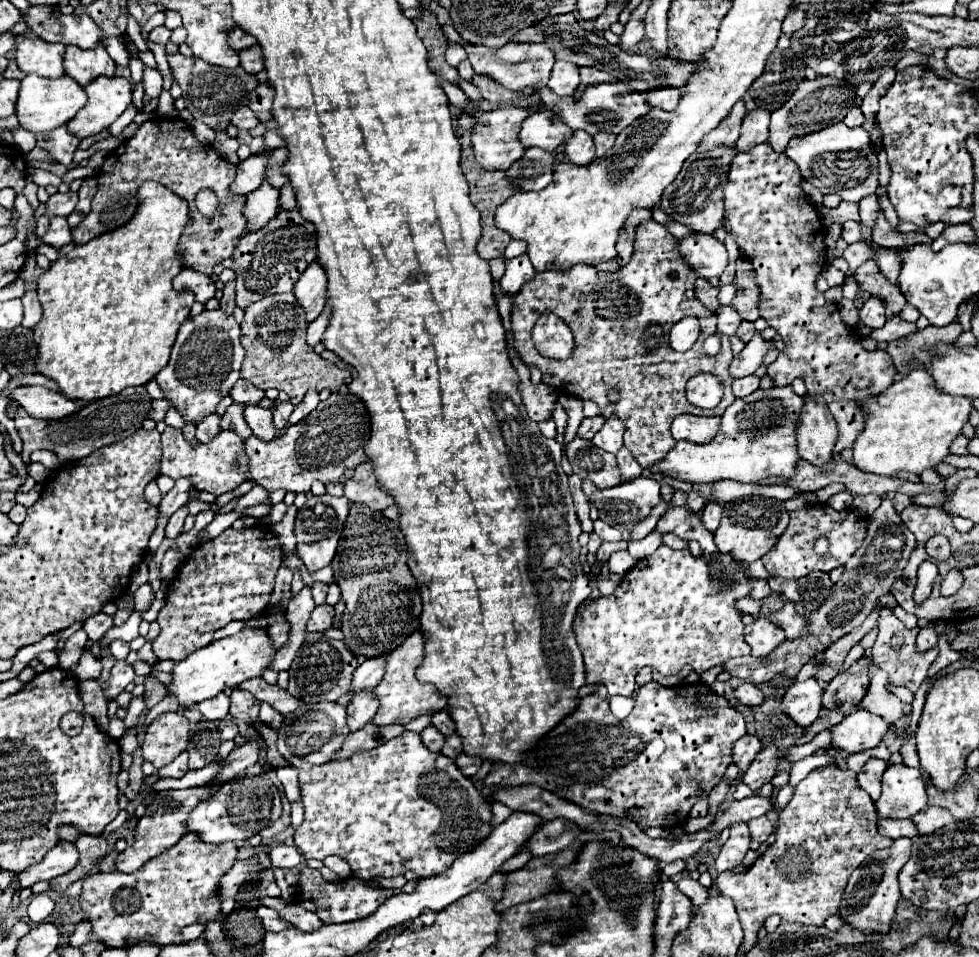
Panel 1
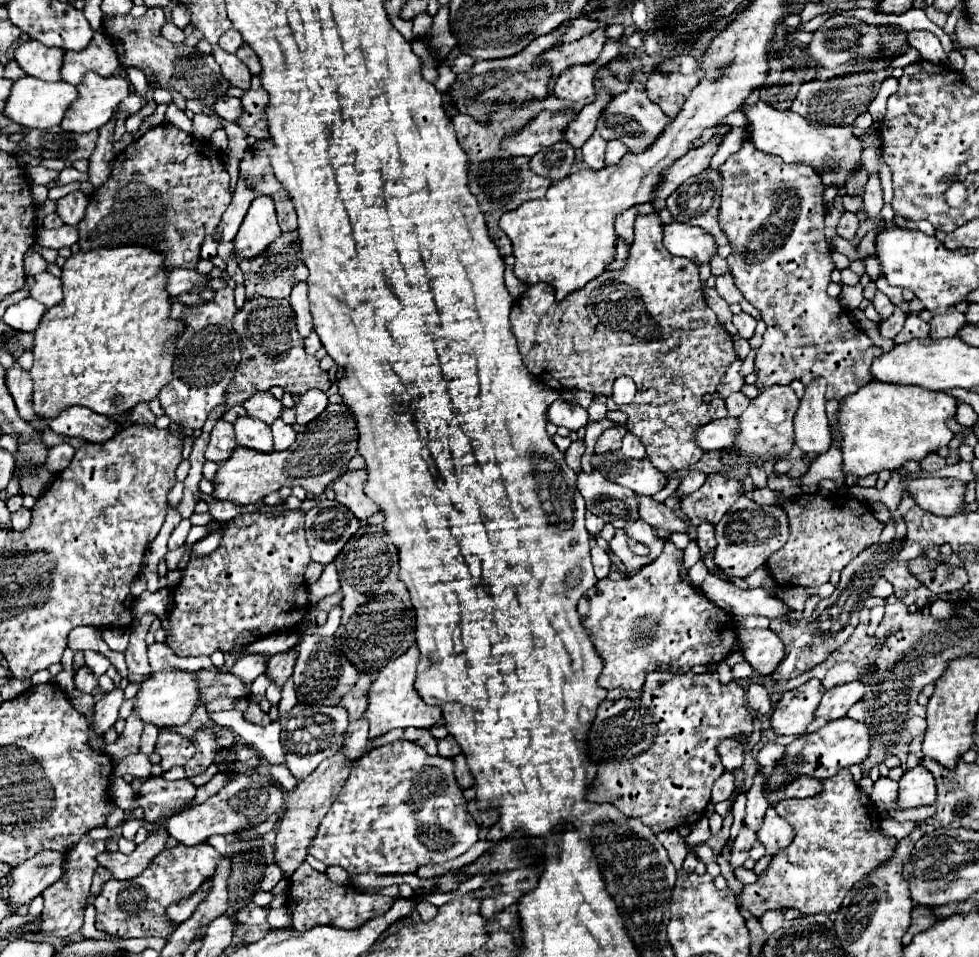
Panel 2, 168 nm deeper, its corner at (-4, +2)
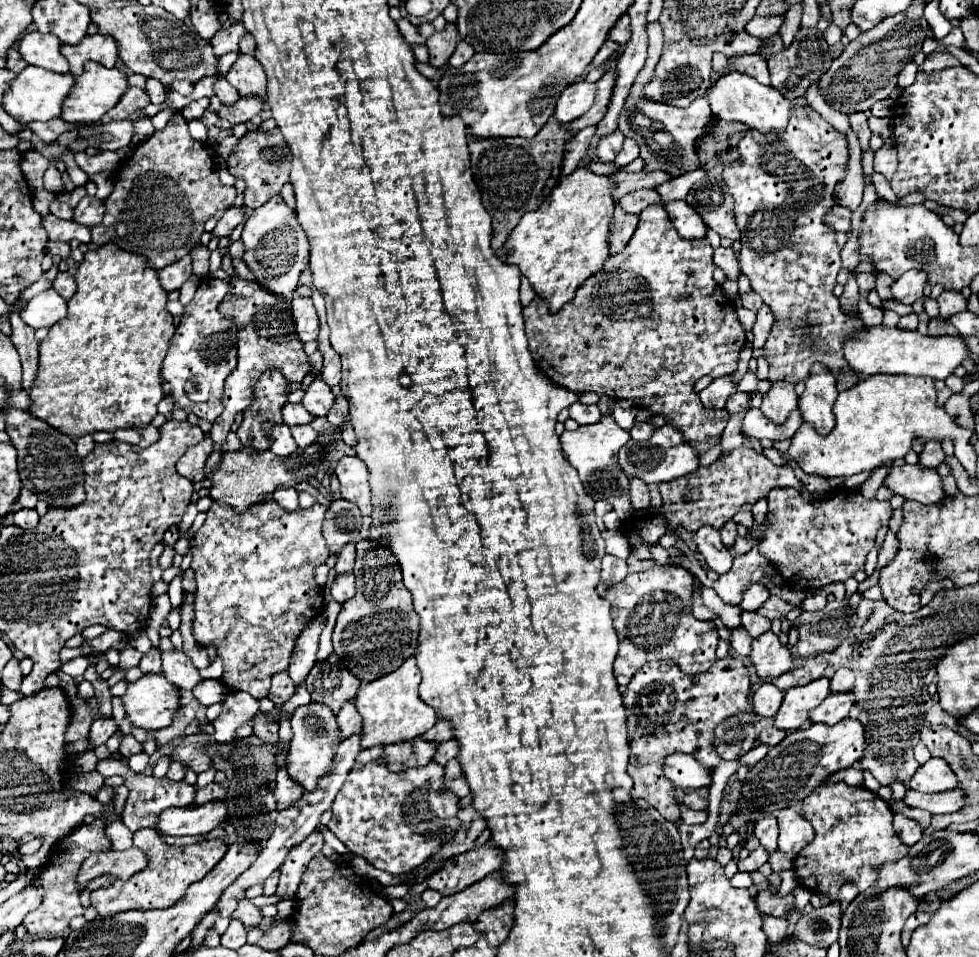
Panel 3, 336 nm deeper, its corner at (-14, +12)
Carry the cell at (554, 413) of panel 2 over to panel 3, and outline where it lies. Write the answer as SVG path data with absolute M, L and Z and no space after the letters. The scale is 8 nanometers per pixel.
M576 402L576 404L570 406L570 418L576 420L580 426L596 424L596 422L600 422L600 416L602 414L600 414L600 410L598 410L596 404L594 406L584 406L584 404Z

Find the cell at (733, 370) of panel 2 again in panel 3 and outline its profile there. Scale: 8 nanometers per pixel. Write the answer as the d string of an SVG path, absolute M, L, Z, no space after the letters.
M722 376L700 392L700 402L704 408L724 408L732 392L736 392L736 382L732 382L732 376Z

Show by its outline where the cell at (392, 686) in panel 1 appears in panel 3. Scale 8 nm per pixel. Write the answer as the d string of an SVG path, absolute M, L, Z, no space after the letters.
M408 658L396 672L360 686L354 704L364 722L362 750L378 746L378 744L394 744L394 742L412 740L416 736L422 736L426 730L430 730L436 724L438 714L420 700L418 684L420 684L420 674L416 668L416 660Z

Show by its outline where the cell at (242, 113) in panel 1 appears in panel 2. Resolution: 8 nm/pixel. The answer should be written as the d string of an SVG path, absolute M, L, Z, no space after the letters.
M222 98L222 100L218 100L214 104L214 112L218 116L222 116L224 120L228 120L228 122L238 122L240 116L244 114L240 98Z

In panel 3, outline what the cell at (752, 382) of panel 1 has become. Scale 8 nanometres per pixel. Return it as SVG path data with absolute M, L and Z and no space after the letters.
M734 392L730 394L726 406L728 414L738 414L738 412L744 412L748 408L748 394L742 394L742 392Z

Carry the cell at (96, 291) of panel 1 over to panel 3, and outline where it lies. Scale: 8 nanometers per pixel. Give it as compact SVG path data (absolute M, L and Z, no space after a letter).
M110 244L84 256L84 262L76 272L76 284L78 290L68 300L68 316L56 322L40 342L38 374L30 388L28 412L72 438L98 430L114 432L118 428L146 428L156 416L158 402L164 398L160 366L176 330L172 316L166 312L168 294L162 290L158 276L146 258Z

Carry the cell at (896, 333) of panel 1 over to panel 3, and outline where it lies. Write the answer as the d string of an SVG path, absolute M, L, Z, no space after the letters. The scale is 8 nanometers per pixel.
M932 318L930 326L928 326L928 334L930 336L942 336L942 334L958 334L958 330L954 330L954 326L950 322L942 322L940 318Z

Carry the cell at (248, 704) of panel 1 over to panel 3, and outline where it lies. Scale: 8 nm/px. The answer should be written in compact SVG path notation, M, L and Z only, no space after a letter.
M256 714L252 718L252 726L254 726L254 734L268 746L278 744L278 724L276 722L266 722L266 718L262 714Z

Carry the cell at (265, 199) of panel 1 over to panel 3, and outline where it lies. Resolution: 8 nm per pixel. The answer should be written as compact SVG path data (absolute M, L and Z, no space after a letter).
M282 196L270 198L264 206L250 214L242 230L242 242L246 246L244 262L252 270L254 280L272 294L292 300L292 294L300 286L300 274L308 264L310 242L296 220L296 212L282 200Z

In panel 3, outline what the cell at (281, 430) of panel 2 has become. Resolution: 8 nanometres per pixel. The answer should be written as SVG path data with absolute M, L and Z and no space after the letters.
M292 426L292 436L300 448L308 448L318 442L320 434L314 432L312 426Z

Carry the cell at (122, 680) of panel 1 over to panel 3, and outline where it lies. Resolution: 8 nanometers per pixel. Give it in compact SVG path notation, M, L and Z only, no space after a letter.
M98 718L98 720L94 720L94 724L90 728L90 734L88 734L88 748L94 750L94 748L102 746L116 730L118 728L116 728L114 718Z

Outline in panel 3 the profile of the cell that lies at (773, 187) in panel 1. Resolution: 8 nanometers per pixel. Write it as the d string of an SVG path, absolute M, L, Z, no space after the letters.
M794 106L790 122L782 134L762 134L748 130L738 144L740 160L726 164L722 178L728 192L734 198L734 216L738 230L742 232L740 270L748 276L752 290L756 290L764 304L770 306L776 322L764 346L764 356L770 364L770 382L786 380L800 382L808 378L808 370L814 362L826 364L834 376L840 372L852 372L844 360L842 344L860 326L858 318L846 316L840 310L838 298L832 294L836 276L840 272L840 248L836 244L836 232L822 222L822 216L834 204L834 186L840 182L846 170L848 142L842 132L828 124L810 106Z

